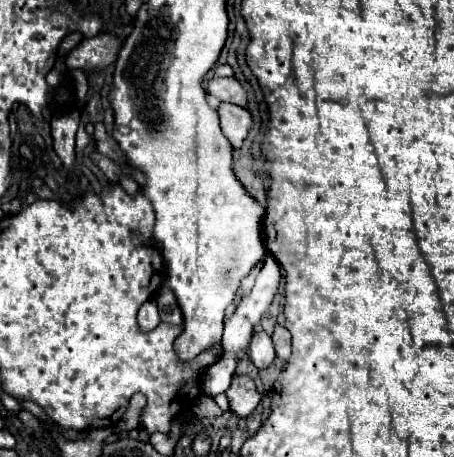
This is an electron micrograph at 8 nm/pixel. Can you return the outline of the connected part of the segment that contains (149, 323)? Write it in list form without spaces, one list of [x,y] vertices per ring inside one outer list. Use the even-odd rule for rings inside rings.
[[[146,301],[138,311],[138,327],[142,331],[152,331],[158,323],[160,323],[160,315],[158,315],[156,303],[154,301]]]

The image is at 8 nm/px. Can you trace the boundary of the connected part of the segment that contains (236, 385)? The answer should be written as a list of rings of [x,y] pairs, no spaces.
[[[234,375],[226,395],[230,399],[230,409],[240,417],[248,417],[260,403],[260,395],[256,391],[254,381],[244,375]]]

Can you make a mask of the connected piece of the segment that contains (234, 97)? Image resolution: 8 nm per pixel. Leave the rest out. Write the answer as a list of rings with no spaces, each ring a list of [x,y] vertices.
[[[214,77],[212,81],[208,81],[208,93],[218,97],[220,101],[228,101],[234,105],[244,107],[248,103],[248,93],[236,77]]]

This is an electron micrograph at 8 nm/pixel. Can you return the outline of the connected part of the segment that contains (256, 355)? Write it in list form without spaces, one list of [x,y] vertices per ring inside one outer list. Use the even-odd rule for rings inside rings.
[[[254,333],[250,347],[248,347],[248,357],[250,361],[258,367],[258,369],[266,369],[274,363],[276,353],[274,353],[274,343],[270,339],[270,335],[262,333]]]

